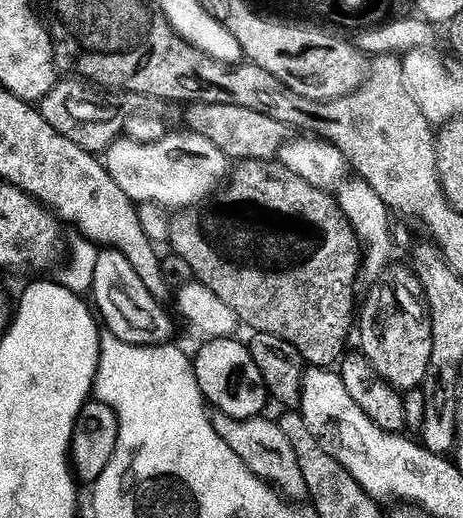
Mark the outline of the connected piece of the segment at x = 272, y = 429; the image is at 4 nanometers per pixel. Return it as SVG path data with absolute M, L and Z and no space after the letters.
M218 411L210 414L211 426L229 447L249 467L253 475L257 475L265 482L276 486L282 496L288 499L306 498L307 488L305 479L301 479L301 467L297 467L297 455L293 455L293 447L289 447L289 439L281 432L278 420L258 415L247 418L233 418Z

